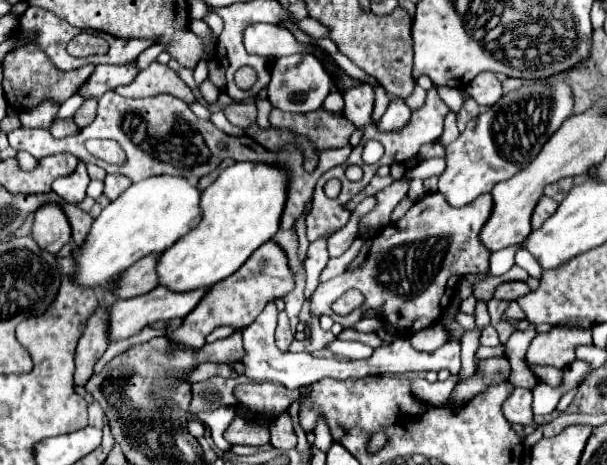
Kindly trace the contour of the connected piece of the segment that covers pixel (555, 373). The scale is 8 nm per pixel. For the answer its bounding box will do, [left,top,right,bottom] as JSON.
[525,359,563,387]

